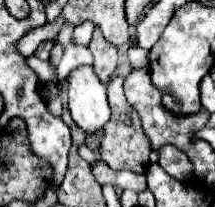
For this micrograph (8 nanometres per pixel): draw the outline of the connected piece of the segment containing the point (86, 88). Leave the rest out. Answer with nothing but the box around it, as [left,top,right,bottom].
[67,66,111,132]

